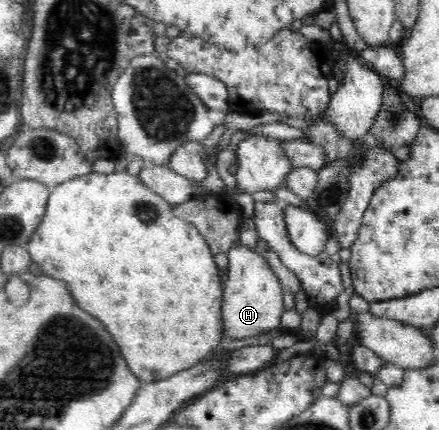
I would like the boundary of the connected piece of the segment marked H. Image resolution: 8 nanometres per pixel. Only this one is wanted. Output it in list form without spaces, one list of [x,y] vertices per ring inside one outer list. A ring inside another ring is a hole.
[[[239,245],[230,250],[230,270],[223,276],[223,334],[233,339],[250,338],[269,333],[281,325],[284,312],[284,287],[270,269],[268,261],[256,252]]]

